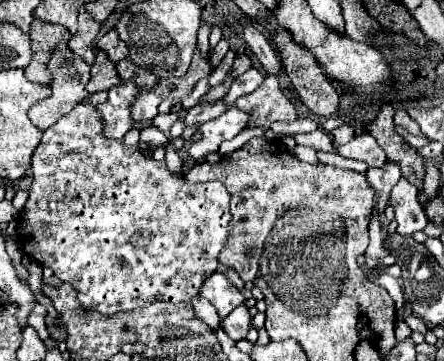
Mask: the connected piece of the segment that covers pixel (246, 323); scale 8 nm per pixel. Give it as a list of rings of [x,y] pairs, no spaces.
[[[245,304],[237,306],[237,308],[229,314],[229,318],[225,318],[225,320],[221,322],[221,326],[223,326],[223,330],[227,332],[227,336],[229,336],[231,340],[235,340],[235,342],[247,338],[247,332],[249,332],[249,326],[251,326],[251,316],[249,316],[247,306],[245,306]]]

